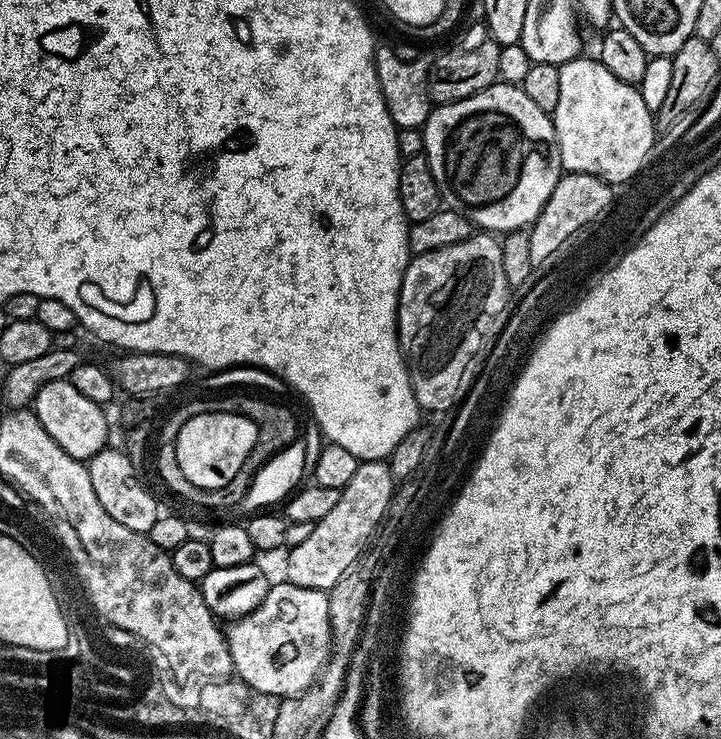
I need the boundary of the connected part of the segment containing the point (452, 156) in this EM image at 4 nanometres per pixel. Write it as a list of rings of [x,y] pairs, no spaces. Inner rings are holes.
[[[497,82],[488,88],[482,89],[481,92],[474,94],[470,98],[462,98],[458,102],[450,102],[449,104],[433,107],[422,131],[424,133],[423,155],[427,156],[430,162],[430,170],[434,174],[434,182],[438,182],[438,190],[440,191],[443,207],[462,214],[477,229],[483,230],[485,233],[507,234],[527,229],[538,218],[542,206],[546,206],[546,198],[550,198],[554,186],[560,181],[562,169],[560,167],[560,151],[556,145],[556,126],[553,117],[547,112],[538,110],[538,106],[534,106],[534,102],[530,102],[530,98],[526,98],[523,87],[515,84]]]

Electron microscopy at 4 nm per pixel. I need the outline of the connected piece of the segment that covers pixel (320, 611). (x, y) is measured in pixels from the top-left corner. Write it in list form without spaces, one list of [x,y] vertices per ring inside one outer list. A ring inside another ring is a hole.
[[[287,582],[273,583],[266,598],[253,612],[227,625],[232,671],[262,694],[277,698],[306,691],[324,668],[332,651],[327,591]]]

